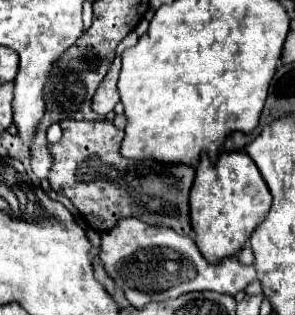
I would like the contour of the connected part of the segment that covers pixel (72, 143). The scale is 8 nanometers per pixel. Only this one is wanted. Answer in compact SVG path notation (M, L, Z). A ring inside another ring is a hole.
M63 120L63 138L49 150L55 164L49 172L51 188L67 196L97 232L109 232L121 218L139 218L153 226L169 226L193 236L189 218L189 192L195 168L157 160L129 160L121 156L121 132L105 120Z

